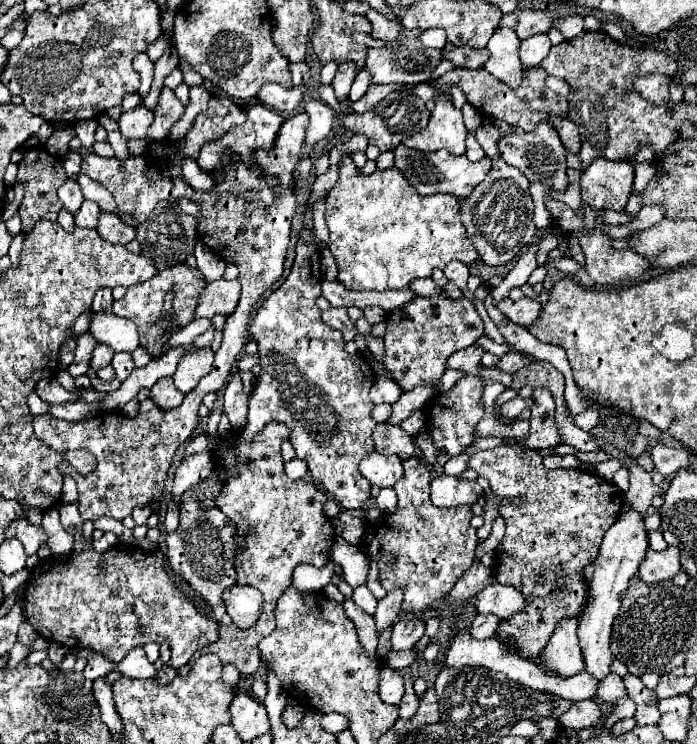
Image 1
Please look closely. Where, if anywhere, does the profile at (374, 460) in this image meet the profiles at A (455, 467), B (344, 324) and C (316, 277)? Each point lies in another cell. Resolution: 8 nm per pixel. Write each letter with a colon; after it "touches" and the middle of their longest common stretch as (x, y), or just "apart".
A: apart
B: apart
C: touches (360, 471)

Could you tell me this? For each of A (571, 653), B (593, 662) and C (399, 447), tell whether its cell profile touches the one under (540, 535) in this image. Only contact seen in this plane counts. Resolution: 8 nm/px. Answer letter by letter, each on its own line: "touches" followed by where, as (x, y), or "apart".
A: touches (555, 628)
B: touches (592, 562)
C: apart

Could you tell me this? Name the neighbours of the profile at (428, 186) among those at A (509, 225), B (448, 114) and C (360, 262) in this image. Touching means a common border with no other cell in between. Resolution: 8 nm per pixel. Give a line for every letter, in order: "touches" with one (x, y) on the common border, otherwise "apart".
A: touches (480, 182)
B: touches (432, 151)
C: touches (418, 191)

